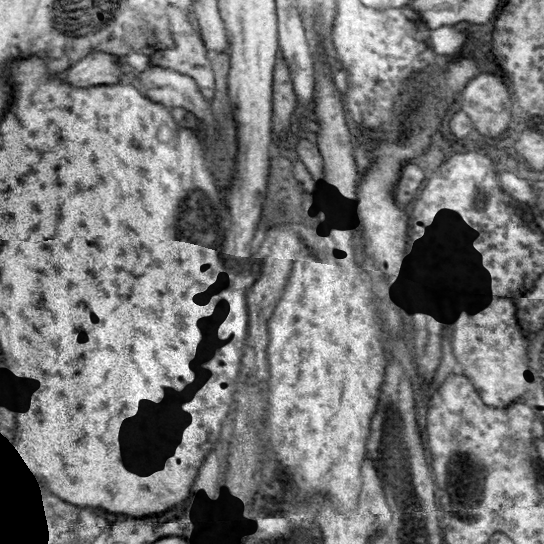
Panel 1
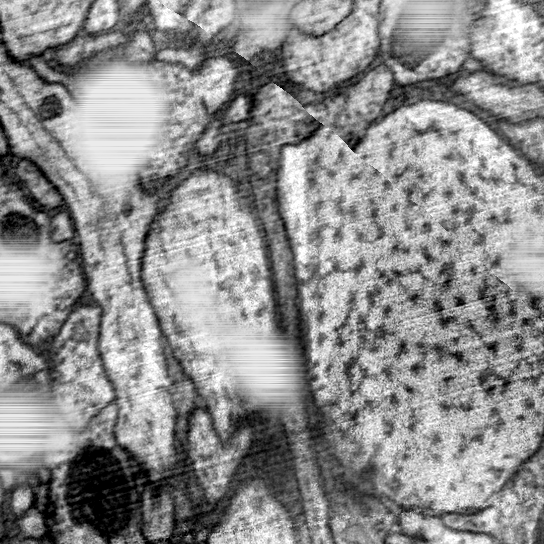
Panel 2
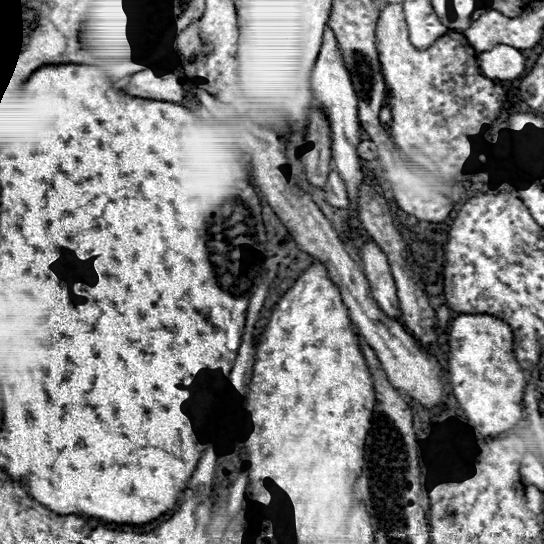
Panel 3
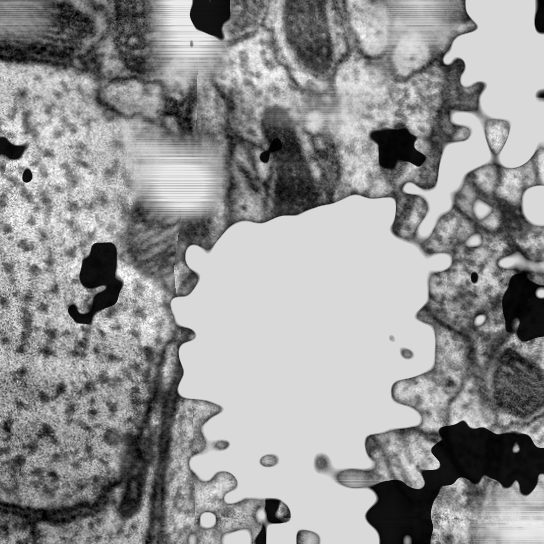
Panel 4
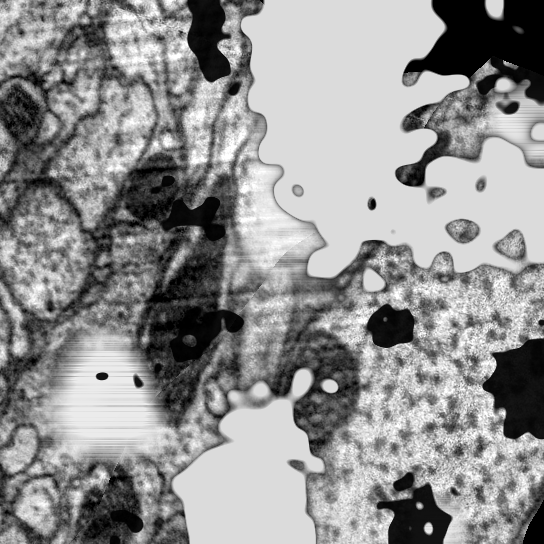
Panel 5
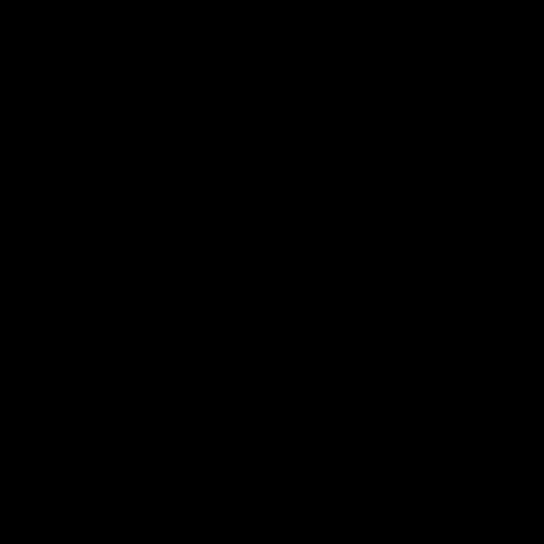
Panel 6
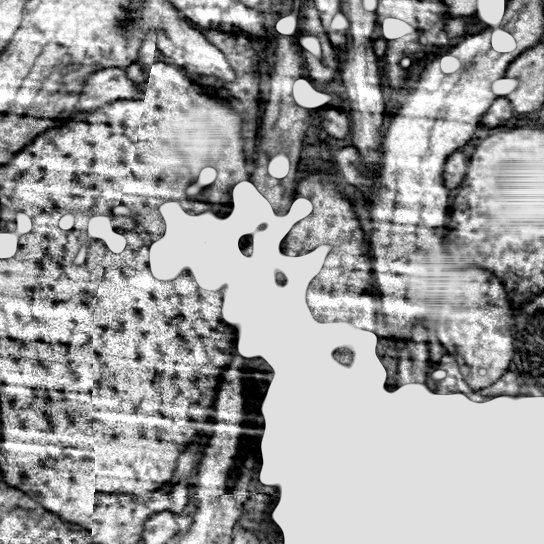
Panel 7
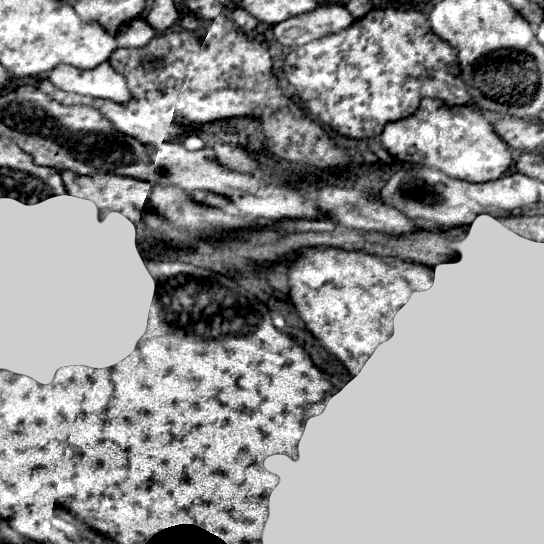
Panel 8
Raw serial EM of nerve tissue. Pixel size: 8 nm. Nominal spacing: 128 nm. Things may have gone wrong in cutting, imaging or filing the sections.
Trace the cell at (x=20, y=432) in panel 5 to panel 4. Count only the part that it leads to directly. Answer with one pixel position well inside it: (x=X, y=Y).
(x=412, y=53)

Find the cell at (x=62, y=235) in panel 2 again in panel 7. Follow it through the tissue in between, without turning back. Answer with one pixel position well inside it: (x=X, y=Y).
(x=455, y=170)

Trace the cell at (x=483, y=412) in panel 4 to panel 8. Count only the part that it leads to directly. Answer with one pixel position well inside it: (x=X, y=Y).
(x=528, y=135)

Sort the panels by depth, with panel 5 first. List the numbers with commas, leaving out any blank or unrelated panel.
5, 4, 8, 3, 1, 7, 2

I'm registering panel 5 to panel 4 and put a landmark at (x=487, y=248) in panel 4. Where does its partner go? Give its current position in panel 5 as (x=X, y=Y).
(x=2, y=253)

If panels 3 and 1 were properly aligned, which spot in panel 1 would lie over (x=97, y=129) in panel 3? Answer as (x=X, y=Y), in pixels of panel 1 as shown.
(x=53, y=114)

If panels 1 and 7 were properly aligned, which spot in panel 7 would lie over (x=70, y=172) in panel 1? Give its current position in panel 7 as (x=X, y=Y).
(x=97, y=186)

